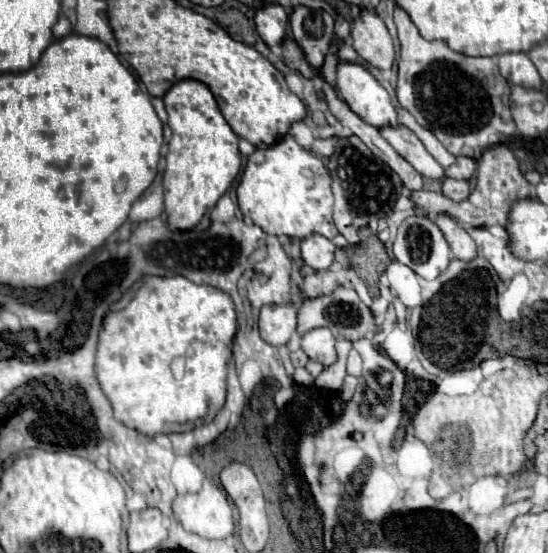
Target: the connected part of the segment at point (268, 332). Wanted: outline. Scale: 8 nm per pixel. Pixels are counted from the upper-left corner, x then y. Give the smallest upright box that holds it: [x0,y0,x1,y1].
[259,306,297,346]

